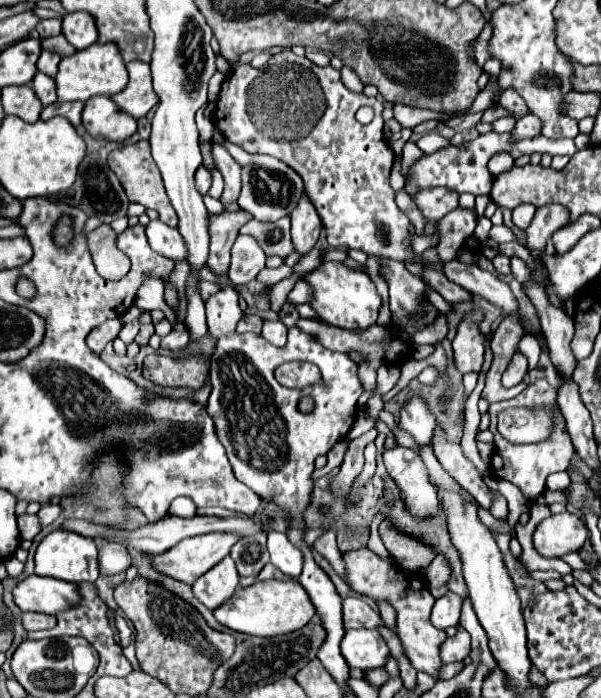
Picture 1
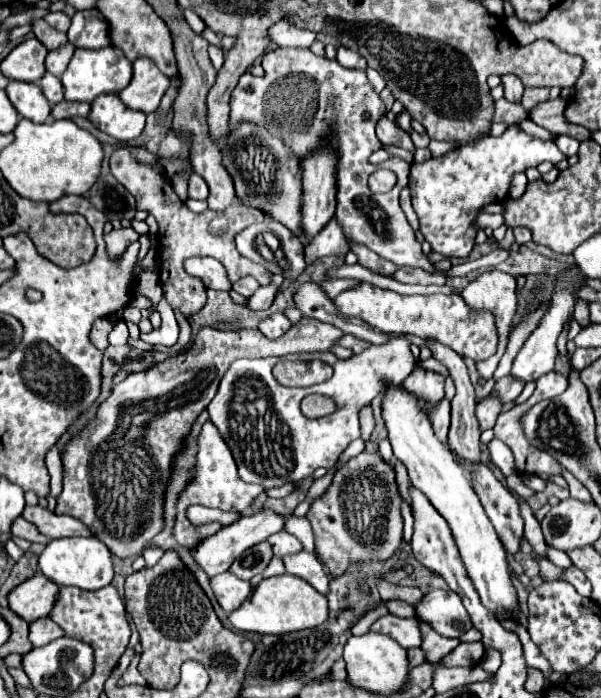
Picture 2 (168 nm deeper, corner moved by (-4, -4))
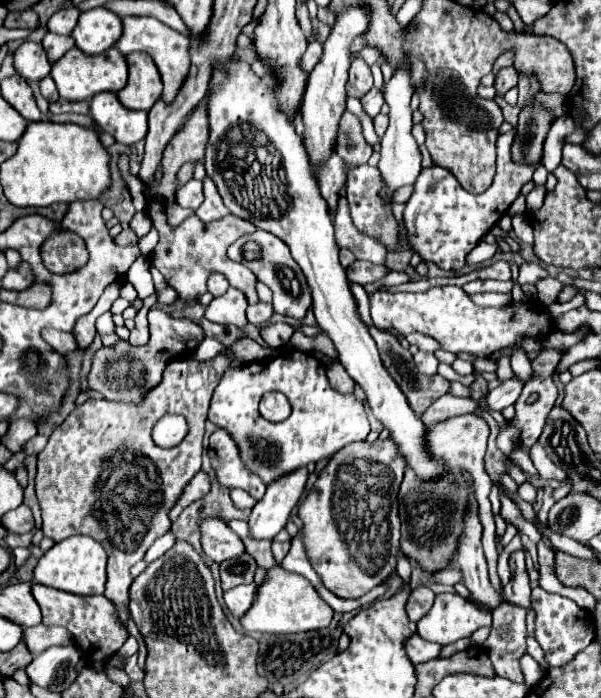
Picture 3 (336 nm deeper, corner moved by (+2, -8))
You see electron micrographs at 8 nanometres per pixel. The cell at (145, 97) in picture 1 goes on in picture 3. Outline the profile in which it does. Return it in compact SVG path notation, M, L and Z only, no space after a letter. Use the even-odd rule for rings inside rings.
M132 52L128 60L128 84L118 92L122 106L130 110L150 110L162 94L162 80L148 54Z

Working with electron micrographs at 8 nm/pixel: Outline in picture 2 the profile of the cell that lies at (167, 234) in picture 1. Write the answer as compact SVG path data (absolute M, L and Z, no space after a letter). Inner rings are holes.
M192 258L192 260L184 262L184 268L188 274L198 276L206 284L206 288L226 290L226 292L232 288L226 268L214 258Z

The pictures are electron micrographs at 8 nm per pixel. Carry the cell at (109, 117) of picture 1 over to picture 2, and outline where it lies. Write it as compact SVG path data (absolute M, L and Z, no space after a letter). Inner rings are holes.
M104 94L92 102L88 120L104 134L120 142L132 142L144 130L146 114L126 108L118 94Z

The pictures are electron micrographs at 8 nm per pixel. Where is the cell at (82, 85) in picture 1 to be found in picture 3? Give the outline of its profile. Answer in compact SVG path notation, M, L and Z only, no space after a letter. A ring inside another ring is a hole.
M72 48L52 66L50 76L54 78L58 86L62 102L80 102L80 100L90 100L92 96L106 92L106 90L120 92L120 88L126 86L128 68L126 68L126 58L116 48L110 48L98 56L88 56L80 52L78 48Z

